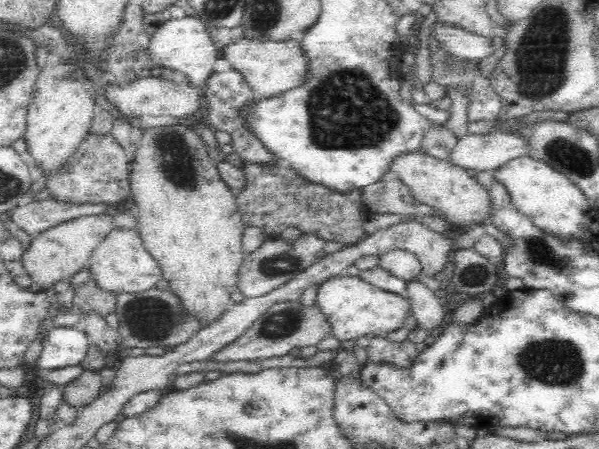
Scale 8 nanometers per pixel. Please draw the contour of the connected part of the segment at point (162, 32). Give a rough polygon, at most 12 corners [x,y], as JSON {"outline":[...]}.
{"outline":[[192,16],[166,20],[148,51],[204,89],[221,47]]}

